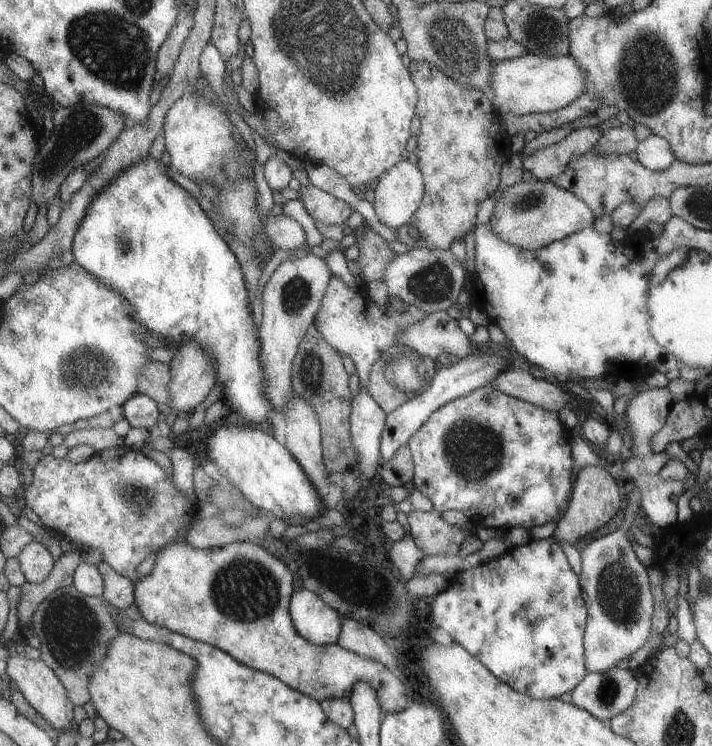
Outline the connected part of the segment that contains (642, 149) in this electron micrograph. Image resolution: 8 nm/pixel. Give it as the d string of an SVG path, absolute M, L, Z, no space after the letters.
M652 134L646 140L639 142L636 151L636 158L647 169L662 172L674 162L670 143L661 136Z

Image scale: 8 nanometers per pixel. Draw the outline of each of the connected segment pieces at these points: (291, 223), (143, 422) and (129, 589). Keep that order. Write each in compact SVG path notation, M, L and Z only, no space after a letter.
M284 213L277 216L269 214L263 224L263 232L276 250L292 250L307 242L303 226L295 218Z
M133 395L123 404L124 417L132 427L150 429L161 416L162 408L148 395Z
M102 560L99 564L100 570L105 578L106 592L105 600L112 606L124 612L131 604L136 601L136 584L125 575L118 574L108 561Z

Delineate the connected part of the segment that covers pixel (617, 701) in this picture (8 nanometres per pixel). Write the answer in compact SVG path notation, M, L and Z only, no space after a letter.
M614 667L604 672L587 673L585 680L573 688L571 702L576 706L581 706L603 722L608 722L634 702L637 686L636 673L630 669Z

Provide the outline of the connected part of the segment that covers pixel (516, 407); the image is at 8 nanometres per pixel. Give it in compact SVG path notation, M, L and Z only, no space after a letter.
M490 385L474 389L472 392L455 398L453 401L441 406L440 409L435 410L429 420L413 434L408 445L413 456L413 463L415 464L412 481L415 487L420 490L426 498L430 499L434 510L439 513L445 510L458 510L458 512L463 512L466 518L475 526L478 526L484 518L492 518L490 514L494 514L494 512L506 512L506 514L508 514L510 508L512 508L511 528L524 527L530 530L534 528L534 526L552 522L558 519L558 514L560 514L560 510L566 506L568 496L570 496L570 490L572 490L572 464L574 464L574 462L572 462L572 454L570 454L568 430L564 430L564 426L562 426L562 422L560 422L560 418L558 418L558 413L504 394L502 391L496 390Z

